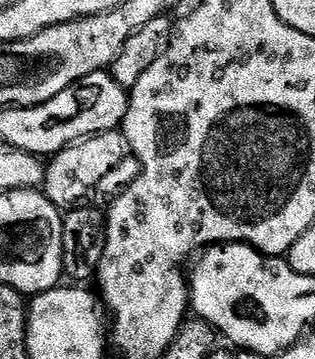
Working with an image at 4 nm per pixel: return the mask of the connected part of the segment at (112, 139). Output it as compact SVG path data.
M124 131L101 132L88 140L78 140L69 144L62 152L53 153L45 166L43 191L56 208L68 210L80 205L81 200L96 184L101 184L125 159L130 159L129 143Z

